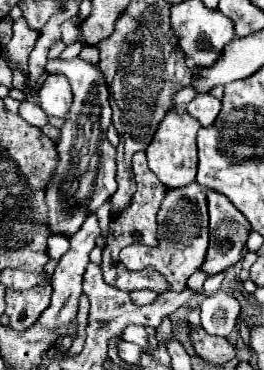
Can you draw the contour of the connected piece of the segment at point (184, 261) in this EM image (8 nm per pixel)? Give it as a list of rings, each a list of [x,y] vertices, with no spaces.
[[[197,182],[187,184],[185,188],[171,188],[161,202],[157,212],[157,246],[125,246],[119,254],[121,262],[129,270],[153,268],[161,276],[165,276],[169,290],[181,292],[189,280],[189,276],[199,270],[205,260],[205,252],[209,248],[209,216],[207,216],[207,196],[205,188]]]

